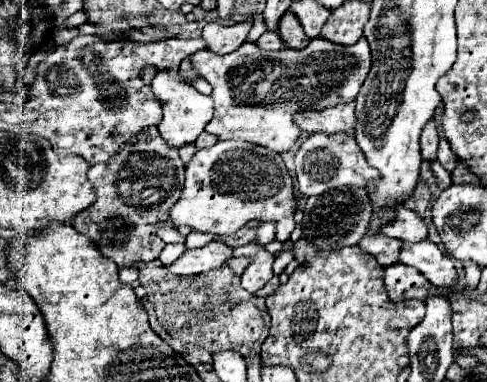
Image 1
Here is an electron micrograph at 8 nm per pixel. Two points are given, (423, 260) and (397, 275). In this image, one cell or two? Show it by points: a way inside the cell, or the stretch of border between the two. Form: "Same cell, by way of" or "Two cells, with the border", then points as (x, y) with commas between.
Two cells, with the border (398, 262), (404, 263), (409, 267), (414, 267), (415, 269), (418, 269), (436, 288)

